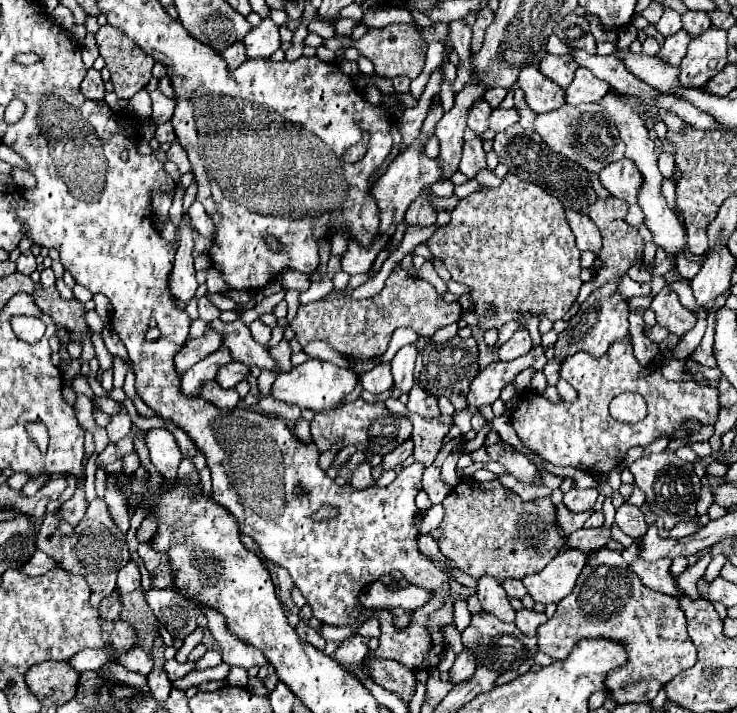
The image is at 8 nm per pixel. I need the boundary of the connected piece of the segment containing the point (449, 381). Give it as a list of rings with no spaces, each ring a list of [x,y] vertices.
[[[454,336],[448,342],[442,342],[442,344],[434,344],[432,342],[432,344],[428,344],[422,350],[422,356],[424,356],[424,368],[420,372],[418,384],[422,388],[426,388],[426,392],[430,392],[434,396],[446,394],[458,412],[466,410],[468,408],[466,394],[468,394],[470,382],[480,372],[480,368],[478,368],[478,344],[476,344],[476,340],[474,338]]]

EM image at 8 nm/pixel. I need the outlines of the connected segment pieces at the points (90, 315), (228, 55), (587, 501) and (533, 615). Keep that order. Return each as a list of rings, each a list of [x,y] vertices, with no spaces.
[[[86,310],[84,313],[84,319],[88,326],[93,330],[93,332],[100,333],[102,329],[107,325],[106,322],[98,316],[94,310]]]
[[[244,42],[230,44],[230,48],[226,48],[226,50],[222,52],[222,58],[228,62],[228,68],[230,68],[230,70],[238,68],[242,62],[246,62],[246,60],[248,60],[246,50],[244,50]]]
[[[572,488],[564,494],[564,504],[572,510],[572,512],[584,512],[588,508],[594,506],[598,498],[598,490],[596,488]]]
[[[520,608],[516,612],[516,628],[520,632],[524,632],[526,636],[536,636],[536,628],[540,624],[544,624],[548,618],[546,614],[540,614],[540,612],[534,612],[534,610],[526,610],[526,608]]]

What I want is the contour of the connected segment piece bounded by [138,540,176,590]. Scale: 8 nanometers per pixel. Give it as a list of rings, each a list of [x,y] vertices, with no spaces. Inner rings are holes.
[[[142,542],[138,546],[138,554],[146,566],[146,570],[152,576],[152,582],[156,588],[170,588],[174,590],[174,578],[172,578],[172,566],[170,566],[170,556],[166,552],[158,552],[152,548],[152,542]]]

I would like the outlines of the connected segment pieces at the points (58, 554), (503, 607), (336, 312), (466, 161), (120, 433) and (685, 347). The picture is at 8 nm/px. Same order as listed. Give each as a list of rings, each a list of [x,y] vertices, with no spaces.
[[[96,498],[88,504],[84,518],[78,522],[78,526],[74,526],[74,534],[60,534],[58,524],[60,520],[56,514],[46,514],[38,532],[38,550],[58,560],[62,570],[84,576],[92,592],[102,592],[104,596],[110,596],[116,584],[118,568],[122,568],[130,560],[130,552],[126,546],[126,534],[110,518],[104,498]]]
[[[492,576],[478,578],[476,590],[478,590],[478,600],[486,612],[494,614],[502,622],[514,622],[514,608],[510,606],[506,592],[496,578]]]
[[[400,264],[392,270],[382,292],[366,300],[338,298],[328,302],[312,302],[298,308],[296,318],[290,322],[290,328],[296,332],[296,340],[306,348],[312,340],[324,340],[336,348],[348,360],[368,360],[380,358],[390,342],[390,336],[396,328],[408,326],[416,334],[432,338],[436,330],[454,324],[460,320],[460,304],[444,302],[434,288],[422,278],[410,276]]]
[[[466,128],[466,140],[464,140],[464,154],[460,160],[458,170],[462,174],[466,174],[468,178],[476,178],[480,170],[486,170],[486,152],[482,150],[482,142],[478,140],[478,136],[474,136],[474,132],[470,132],[470,128]]]
[[[124,406],[120,408],[120,414],[116,414],[116,416],[112,416],[112,420],[110,420],[110,424],[108,424],[108,436],[110,436],[110,442],[112,444],[116,444],[116,442],[120,442],[122,438],[126,438],[128,434],[130,434],[130,428],[132,428],[132,422],[130,422],[130,416],[126,414],[126,410],[124,410]]]
[[[698,314],[698,322],[696,322],[696,326],[678,342],[678,346],[674,348],[674,358],[678,358],[678,360],[684,360],[684,358],[688,358],[694,350],[696,350],[696,346],[700,344],[700,340],[702,340],[702,336],[704,336],[704,330],[707,327],[707,315],[706,314]]]

